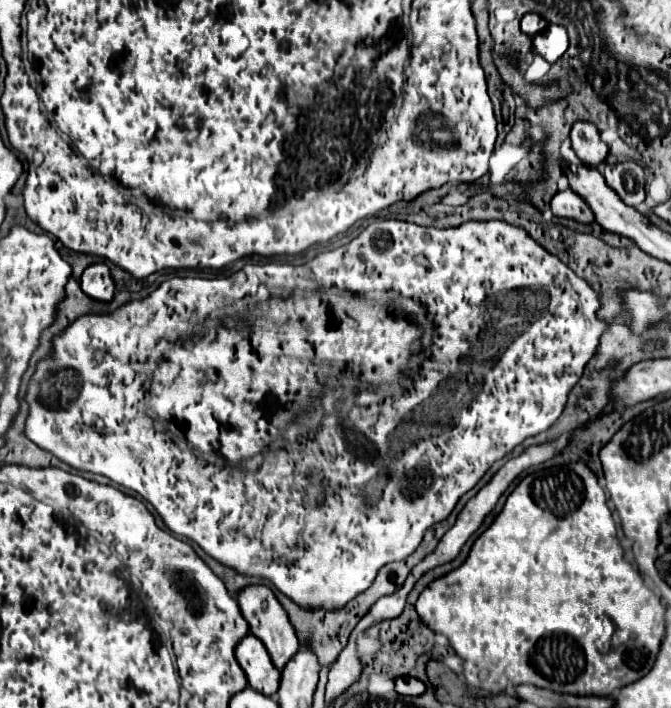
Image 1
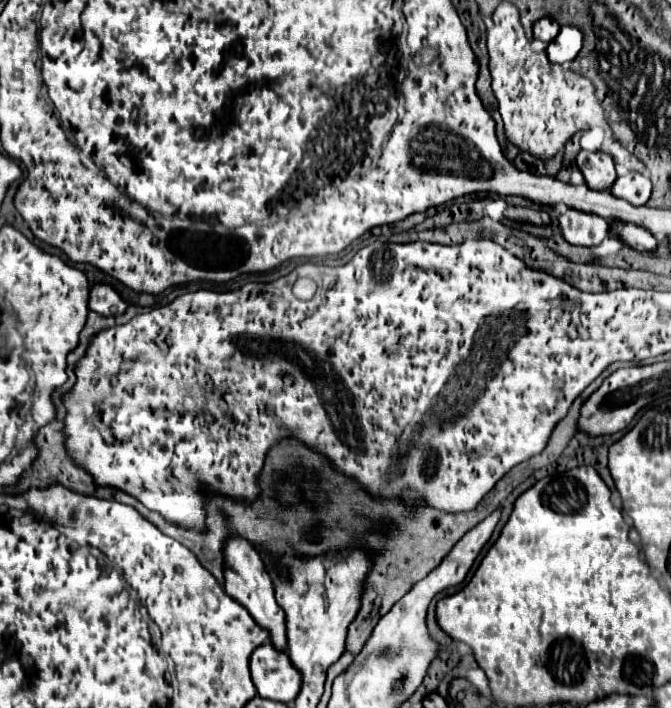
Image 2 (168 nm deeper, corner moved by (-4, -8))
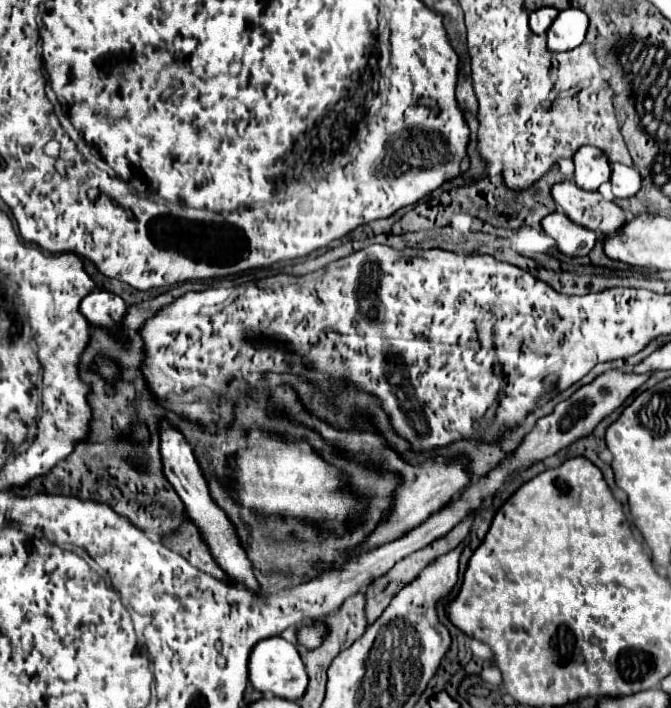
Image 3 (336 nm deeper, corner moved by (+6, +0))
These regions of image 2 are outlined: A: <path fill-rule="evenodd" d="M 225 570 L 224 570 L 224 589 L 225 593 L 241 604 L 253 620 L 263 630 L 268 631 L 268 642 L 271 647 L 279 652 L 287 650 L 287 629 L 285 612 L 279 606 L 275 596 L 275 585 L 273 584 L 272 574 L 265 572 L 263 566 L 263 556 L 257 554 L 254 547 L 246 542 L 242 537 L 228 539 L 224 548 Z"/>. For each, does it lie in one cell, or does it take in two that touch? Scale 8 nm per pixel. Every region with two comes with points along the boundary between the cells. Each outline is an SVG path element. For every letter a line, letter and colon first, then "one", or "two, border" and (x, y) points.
A: one

